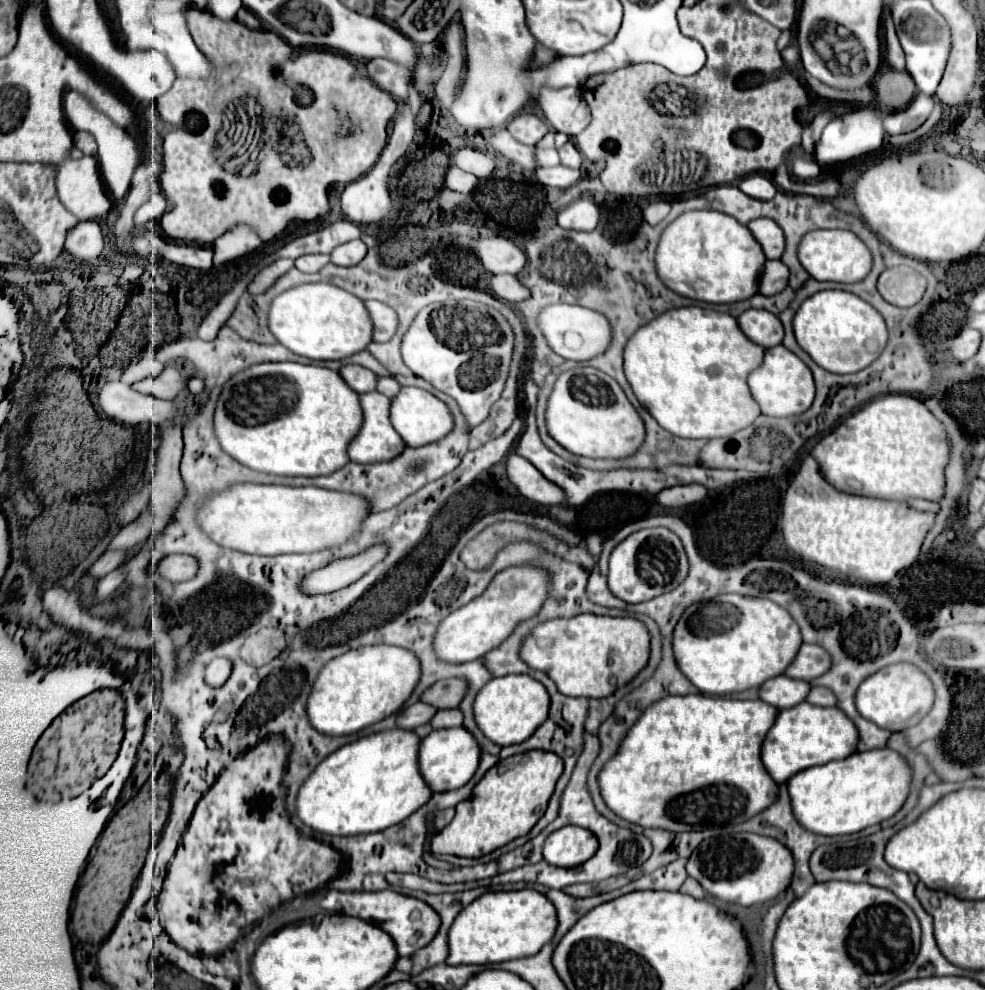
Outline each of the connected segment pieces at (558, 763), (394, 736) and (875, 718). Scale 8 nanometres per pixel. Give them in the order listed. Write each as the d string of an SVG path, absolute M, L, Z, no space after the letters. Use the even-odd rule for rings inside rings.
M529 750L501 760L475 786L473 798L457 804L457 814L433 840L433 854L481 858L507 842L525 836L545 814L549 796L563 772L563 760L553 752Z
M393 728L341 746L301 786L297 816L313 830L333 836L369 834L399 824L433 796L417 768L419 744L421 738L413 730Z
M899 662L881 668L865 682L861 682L855 696L857 710L861 712L861 716L889 732L901 732L921 722L921 718L929 714L933 700L935 700L935 692L931 680L925 676L925 672L921 672L917 666L909 662Z

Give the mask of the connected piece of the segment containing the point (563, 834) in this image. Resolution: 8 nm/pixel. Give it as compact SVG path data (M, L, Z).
M563 826L555 830L543 846L543 856L555 866L579 866L587 862L599 848L597 836L579 826Z

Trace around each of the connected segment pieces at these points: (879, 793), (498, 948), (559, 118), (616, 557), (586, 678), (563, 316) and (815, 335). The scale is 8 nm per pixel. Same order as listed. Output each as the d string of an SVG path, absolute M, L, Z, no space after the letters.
M877 748L855 752L845 760L825 766L807 768L795 774L787 782L787 788L795 818L803 828L823 836L837 836L859 832L895 816L909 796L911 780L909 762L901 754L891 752L891 748Z
M537 890L487 892L455 918L449 930L447 964L495 964L537 954L557 930L557 912L553 902Z
M561 88L561 90L543 90L541 98L539 98L539 108L543 110L545 118L551 122L551 126L557 132L565 132L567 136L577 136L579 132L583 132L587 128L587 124L591 122L591 112L587 102L581 96L579 88Z
M645 528L627 536L611 554L609 560L609 588L611 592L629 602L645 602L677 588L689 572L687 554L675 532L669 528Z
M579 614L567 620L547 620L539 624L525 638L521 658L531 668L547 672L565 696L607 698L617 688L629 684L647 666L649 650L651 634L643 622L635 618Z
M555 304L555 306L547 306L541 312L539 324L541 324L543 334L547 336L551 348L567 360L585 362L585 360L605 352L605 348L609 348L609 340L611 340L609 320L605 320L605 316L601 316L595 310L589 310L583 306L573 306L573 304Z
M823 290L807 298L793 318L793 330L799 346L825 370L835 374L853 374L879 358L887 344L887 326L883 316L865 300L843 290Z

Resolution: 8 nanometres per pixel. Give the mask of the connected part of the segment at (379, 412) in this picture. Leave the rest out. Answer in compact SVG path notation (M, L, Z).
M379 392L361 394L363 406L363 428L349 446L349 456L353 462L385 462L399 456L407 446L395 432L389 420L391 398Z

